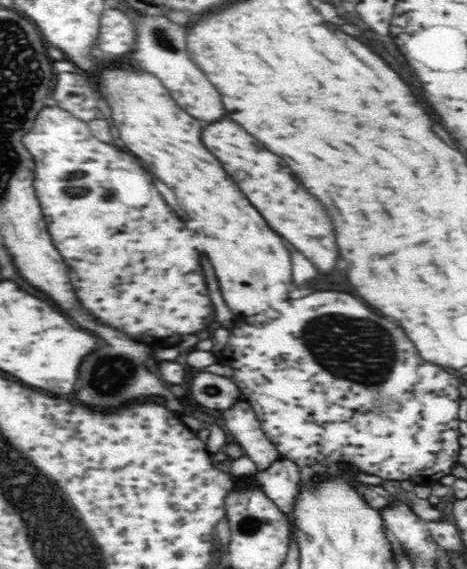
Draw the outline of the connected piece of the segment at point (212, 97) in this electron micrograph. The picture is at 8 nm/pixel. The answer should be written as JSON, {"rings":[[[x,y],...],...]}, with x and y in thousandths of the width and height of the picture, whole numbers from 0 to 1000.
{"rings":[[[296,30],[296,79],[287,83],[287,104],[296,114],[321,130],[343,135],[347,148],[360,153],[368,170],[381,178],[385,188],[394,188],[411,206],[433,213],[463,213],[463,206],[484,206],[480,192],[471,192],[471,163],[463,163],[463,153],[445,142],[445,135],[411,111],[398,90],[398,58],[377,40],[351,33],[351,30]]]}

